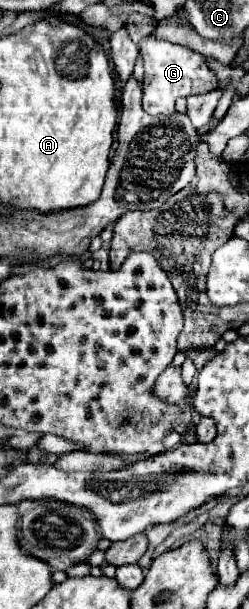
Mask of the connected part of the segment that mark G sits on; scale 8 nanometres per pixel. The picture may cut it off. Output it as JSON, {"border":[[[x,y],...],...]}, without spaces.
{"border":[[[144,37],[138,43],[142,57],[144,57],[144,111],[150,115],[160,115],[160,113],[174,113],[174,101],[178,97],[186,95],[198,95],[198,93],[208,93],[218,87],[216,75],[210,73],[204,57],[200,53],[194,53],[190,49],[184,49],[180,45],[168,43],[168,41],[158,41],[154,37]]]}

